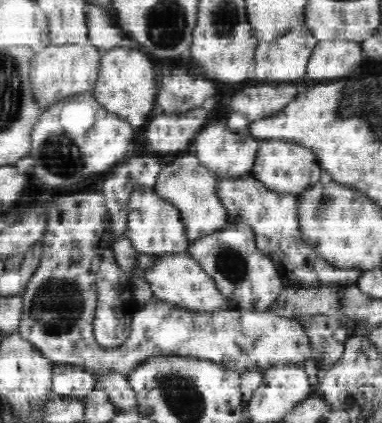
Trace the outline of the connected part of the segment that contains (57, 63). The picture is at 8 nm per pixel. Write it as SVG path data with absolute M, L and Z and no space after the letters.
M87 41L86 44L50 44L34 56L32 81L40 105L45 108L50 102L62 100L68 94L93 89L99 77L102 55L96 44Z

